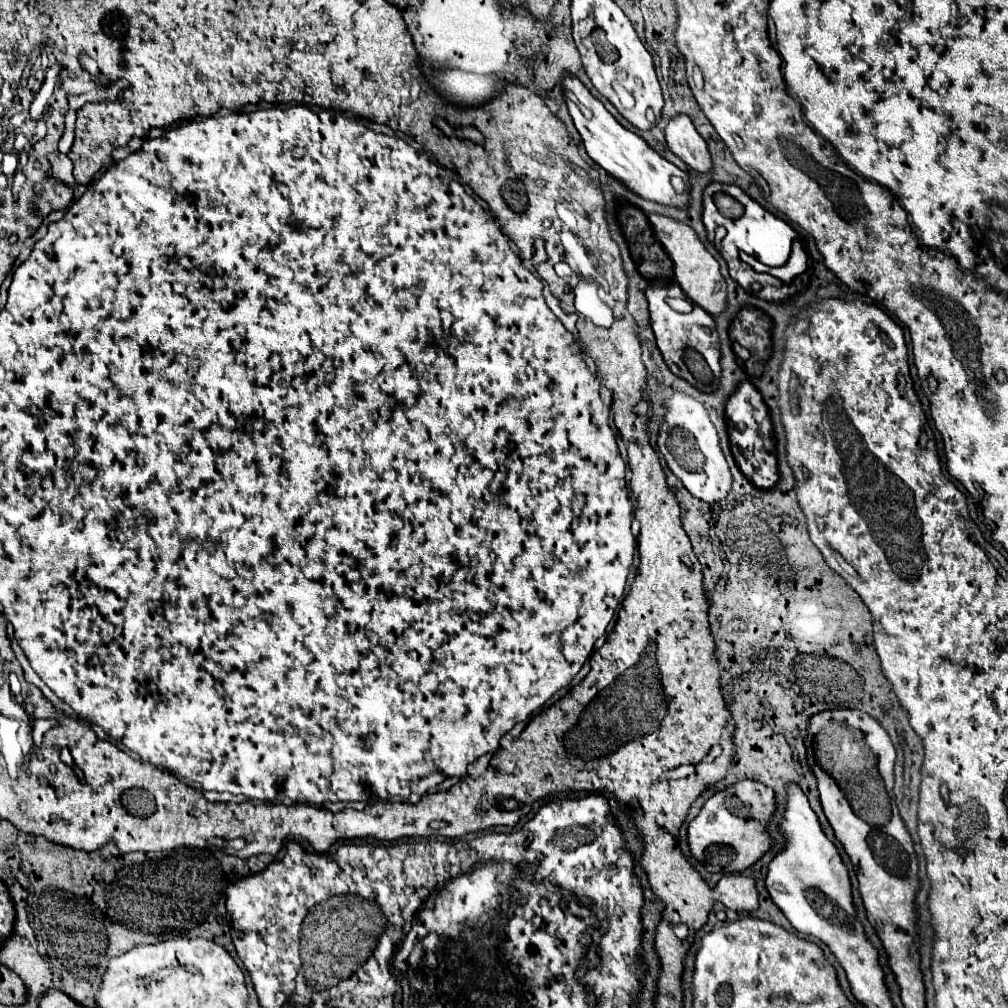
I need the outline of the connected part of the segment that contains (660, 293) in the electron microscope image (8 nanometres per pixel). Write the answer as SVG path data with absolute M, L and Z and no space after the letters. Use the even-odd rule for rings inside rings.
M652 282L646 290L646 298L648 298L648 310L650 310L650 324L652 324L652 330L654 330L654 336L656 336L656 344L668 364L668 368L684 378L686 382L690 382L694 388L702 390L702 392L714 392L718 380L720 380L720 354L718 354L718 336L716 336L716 326L714 326L714 318L704 310L700 308L698 304L694 304L694 310L690 314L678 314L674 312L670 306L668 306L668 298L684 298L684 290L676 284L676 282ZM684 348L694 348L696 352L700 352L712 374L714 374L714 382L710 384L704 384L704 382L698 382L686 368L686 364L682 364L682 352Z

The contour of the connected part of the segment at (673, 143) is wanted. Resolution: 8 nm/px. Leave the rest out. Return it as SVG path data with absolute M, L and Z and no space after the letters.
M686 114L674 116L664 128L664 136L666 136L668 148L690 168L698 172L712 170L712 160L710 160L706 142L698 134L698 130L694 128L692 120Z

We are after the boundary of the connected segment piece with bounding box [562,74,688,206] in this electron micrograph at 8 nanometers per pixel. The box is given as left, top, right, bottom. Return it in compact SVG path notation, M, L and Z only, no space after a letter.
M566 74L562 78L562 84L568 92L564 92L566 104L568 104L568 112L576 124L576 130L580 132L582 140L584 140L584 148L588 152L588 156L602 166L608 174L612 174L614 178L618 178L620 182L624 182L630 190L634 190L636 194L640 194L646 200L654 200L660 204L672 204L672 206L684 206L686 196L678 194L674 190L674 186L670 184L672 176L680 176L680 178L688 178L688 174L684 174L680 168L676 168L674 164L670 164L666 158L662 158L660 154L656 154L644 138L640 138L638 134L634 134L632 130L624 128L608 110L606 106L594 98L590 94L590 90L578 82L576 76Z

